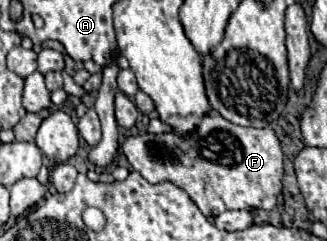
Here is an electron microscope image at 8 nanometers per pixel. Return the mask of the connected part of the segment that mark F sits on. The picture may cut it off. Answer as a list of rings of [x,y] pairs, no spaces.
[[[205,116],[191,136],[137,134],[125,138],[121,150],[133,170],[153,184],[171,180],[187,190],[191,200],[207,218],[225,210],[273,210],[281,194],[283,150],[273,128],[245,128],[223,120],[223,116]]]

